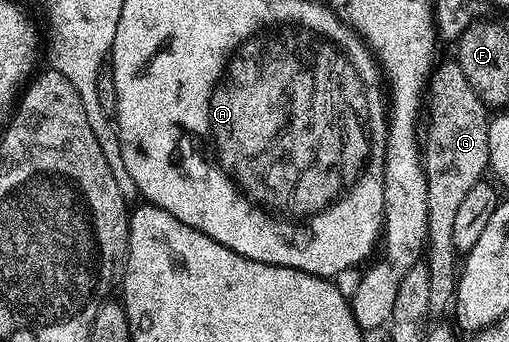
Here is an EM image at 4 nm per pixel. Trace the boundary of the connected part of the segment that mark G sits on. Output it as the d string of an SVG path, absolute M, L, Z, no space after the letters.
M450 59L437 66L432 77L432 84L428 89L428 113L430 109L430 126L424 129L424 168L428 183L428 246L425 250L425 260L428 263L429 290L432 295L431 306L446 305L455 300L458 291L460 273L460 255L455 252L452 243L452 223L456 219L456 210L460 208L460 199L476 187L478 181L483 180L484 174L490 168L488 155L488 127L491 114L485 103L472 91L468 79L464 79L464 71L460 71L457 60Z

